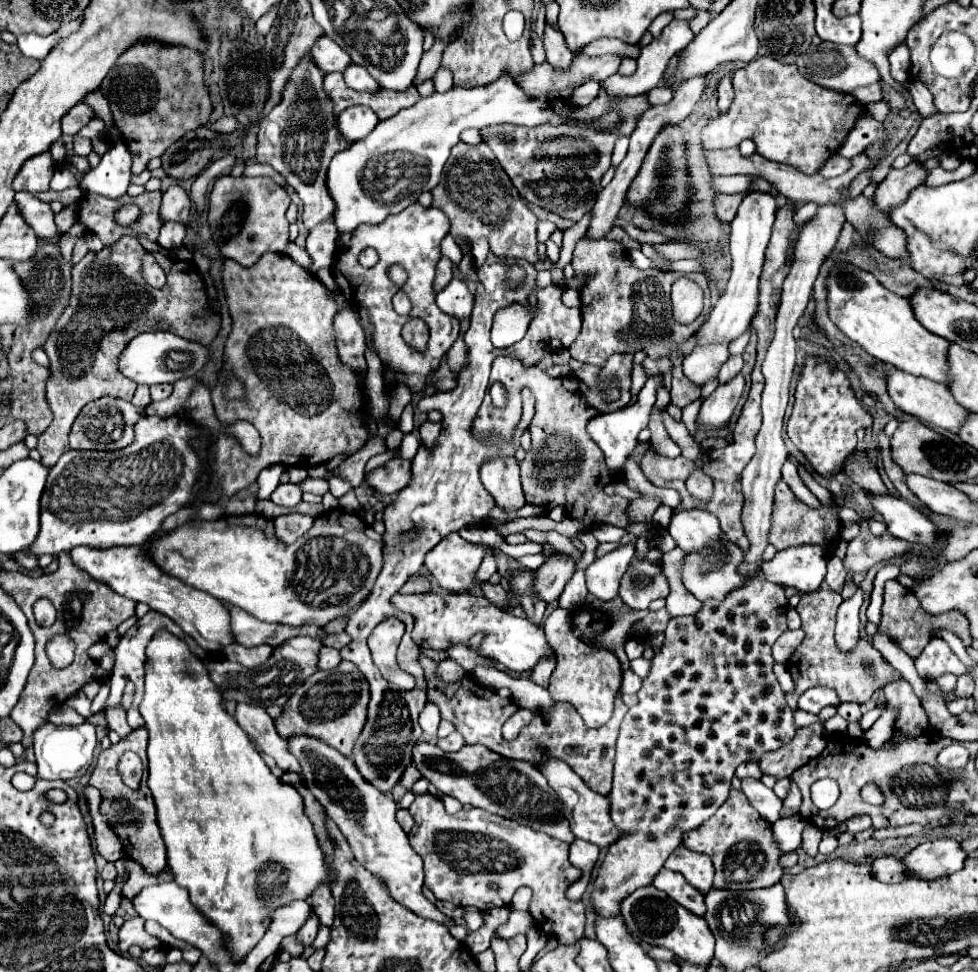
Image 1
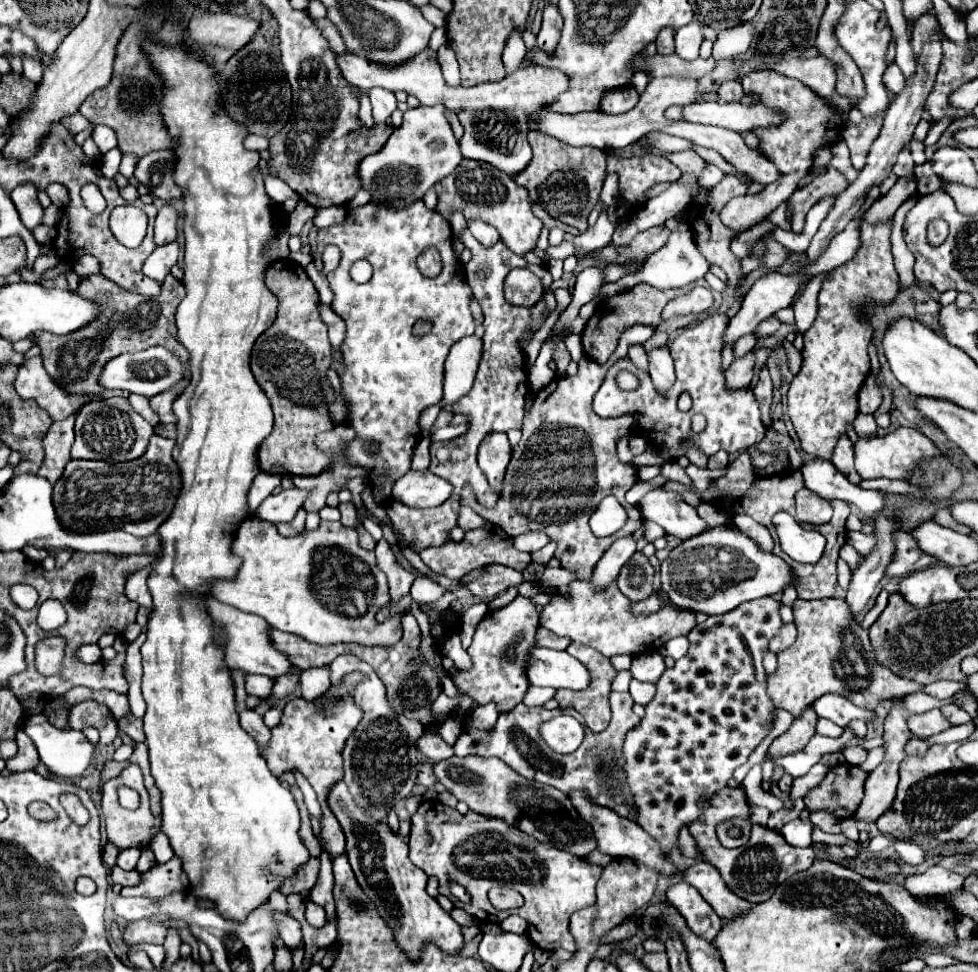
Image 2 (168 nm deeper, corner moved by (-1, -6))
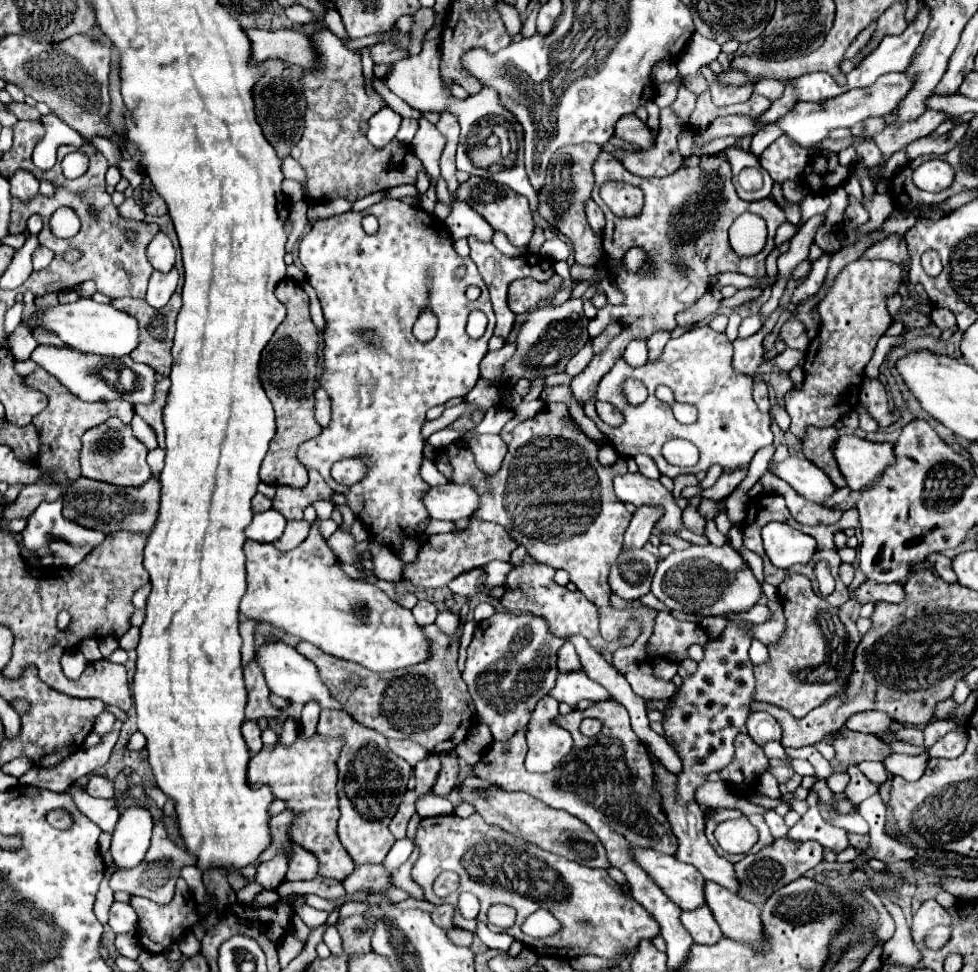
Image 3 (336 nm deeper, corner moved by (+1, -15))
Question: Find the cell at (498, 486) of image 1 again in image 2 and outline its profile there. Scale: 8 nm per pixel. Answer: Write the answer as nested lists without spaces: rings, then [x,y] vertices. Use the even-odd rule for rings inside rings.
[[[493,431],[479,445],[479,453],[477,453],[479,467],[487,475],[489,485],[495,487],[497,491],[501,491],[503,475],[505,475],[509,459],[511,459],[511,445],[509,445],[509,439],[505,433]]]

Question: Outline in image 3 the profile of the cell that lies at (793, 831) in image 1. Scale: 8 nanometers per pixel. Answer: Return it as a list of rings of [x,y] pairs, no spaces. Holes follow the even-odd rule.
[[[817,802],[809,804],[807,814],[801,816],[801,820],[793,828],[789,828],[787,836],[791,840],[795,840],[795,842],[815,840],[815,842],[823,844],[825,848],[833,848],[833,852],[841,852],[841,850],[845,850],[849,846],[845,830],[823,822]]]

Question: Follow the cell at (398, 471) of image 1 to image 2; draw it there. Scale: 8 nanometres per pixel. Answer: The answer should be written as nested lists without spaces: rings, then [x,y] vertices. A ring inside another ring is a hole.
[[[409,471],[393,485],[393,497],[409,507],[437,507],[451,497],[451,483],[431,471]]]

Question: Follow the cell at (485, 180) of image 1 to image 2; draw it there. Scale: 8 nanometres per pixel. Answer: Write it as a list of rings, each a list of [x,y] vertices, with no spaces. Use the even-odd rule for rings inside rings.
[[[463,159],[451,175],[447,175],[439,183],[435,183],[435,191],[439,195],[437,211],[445,219],[451,219],[451,213],[457,209],[467,219],[481,219],[481,221],[493,225],[499,231],[501,241],[507,243],[507,247],[513,253],[525,255],[527,251],[535,249],[543,223],[531,211],[531,201],[529,201],[527,189],[517,185],[515,179],[509,177],[507,173],[491,167],[489,163]]]

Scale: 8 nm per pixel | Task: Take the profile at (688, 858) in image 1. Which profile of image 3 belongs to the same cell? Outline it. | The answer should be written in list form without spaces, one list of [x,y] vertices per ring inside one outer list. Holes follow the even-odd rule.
[[[711,880],[705,882],[705,902],[725,936],[753,948],[759,948],[763,944],[763,924],[759,910],[753,904],[741,900],[735,892]]]

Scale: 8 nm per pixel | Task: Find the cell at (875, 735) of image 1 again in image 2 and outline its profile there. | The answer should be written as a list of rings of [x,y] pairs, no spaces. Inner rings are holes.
[[[877,747],[877,749],[871,749],[869,751],[869,757],[867,757],[867,761],[861,765],[861,771],[865,771],[865,773],[871,773],[881,761],[883,761],[883,753],[885,753],[885,749],[883,747]]]

